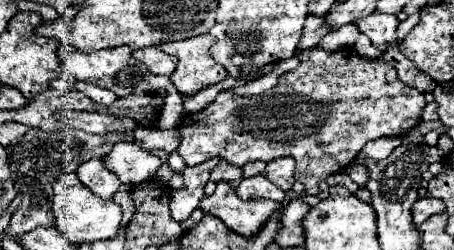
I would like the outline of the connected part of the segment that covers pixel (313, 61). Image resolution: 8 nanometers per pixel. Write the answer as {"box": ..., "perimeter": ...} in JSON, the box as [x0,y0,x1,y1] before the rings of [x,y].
{"box":[177,45,425,194],"perimeter":[[[319,45],[302,51],[299,68],[283,74],[279,84],[259,96],[237,96],[233,92],[219,92],[215,102],[205,110],[191,114],[185,124],[181,124],[181,148],[177,154],[187,166],[197,166],[209,158],[221,156],[229,164],[243,166],[253,160],[271,162],[281,156],[291,156],[295,160],[295,178],[305,186],[307,194],[317,194],[319,180],[345,170],[363,146],[381,136],[405,136],[415,124],[421,122],[421,110],[425,108],[425,96],[405,86],[397,70],[383,58],[365,60],[355,54],[353,48],[325,52]]]}

